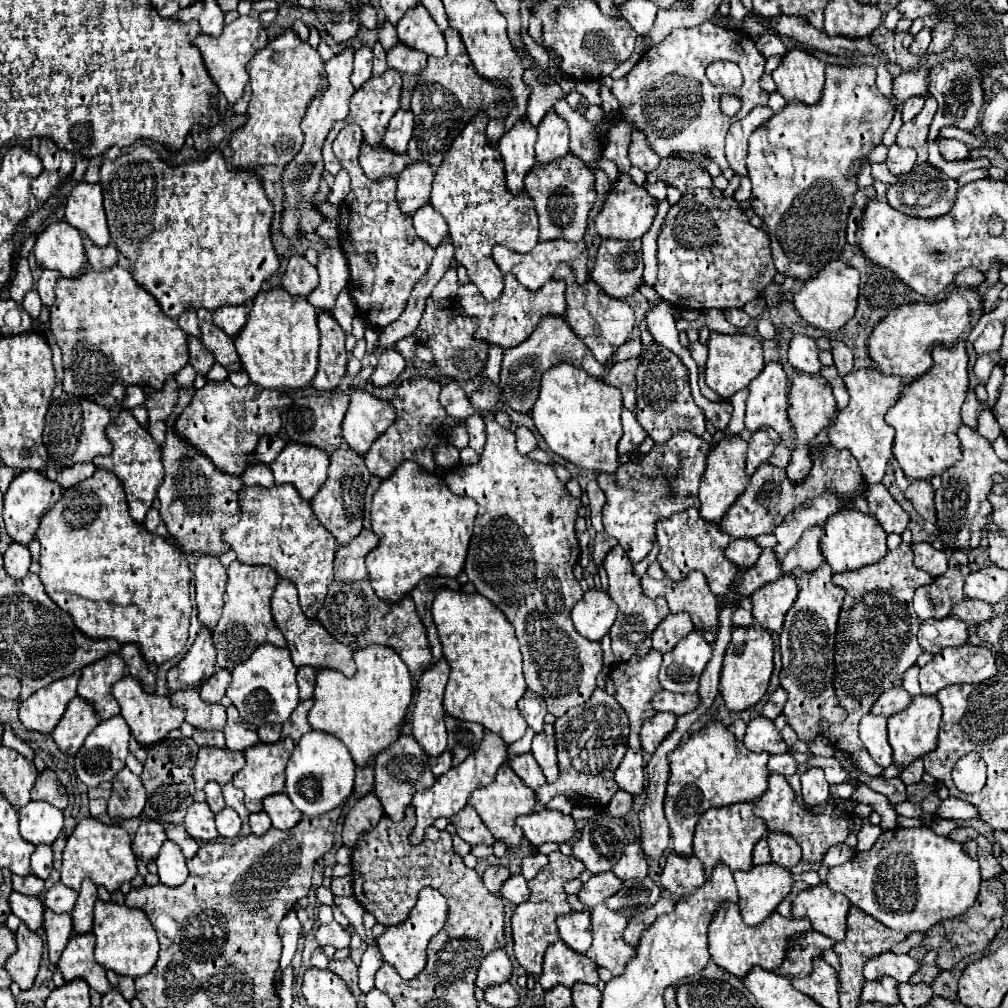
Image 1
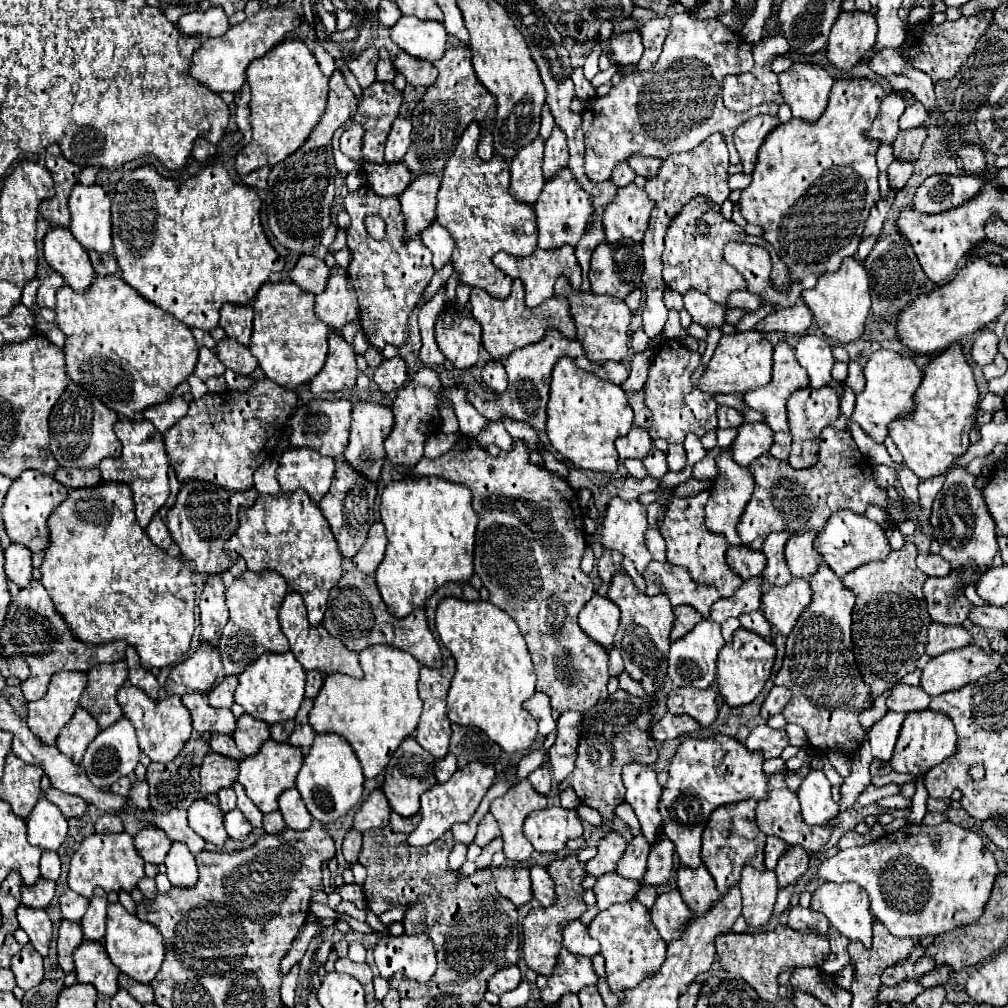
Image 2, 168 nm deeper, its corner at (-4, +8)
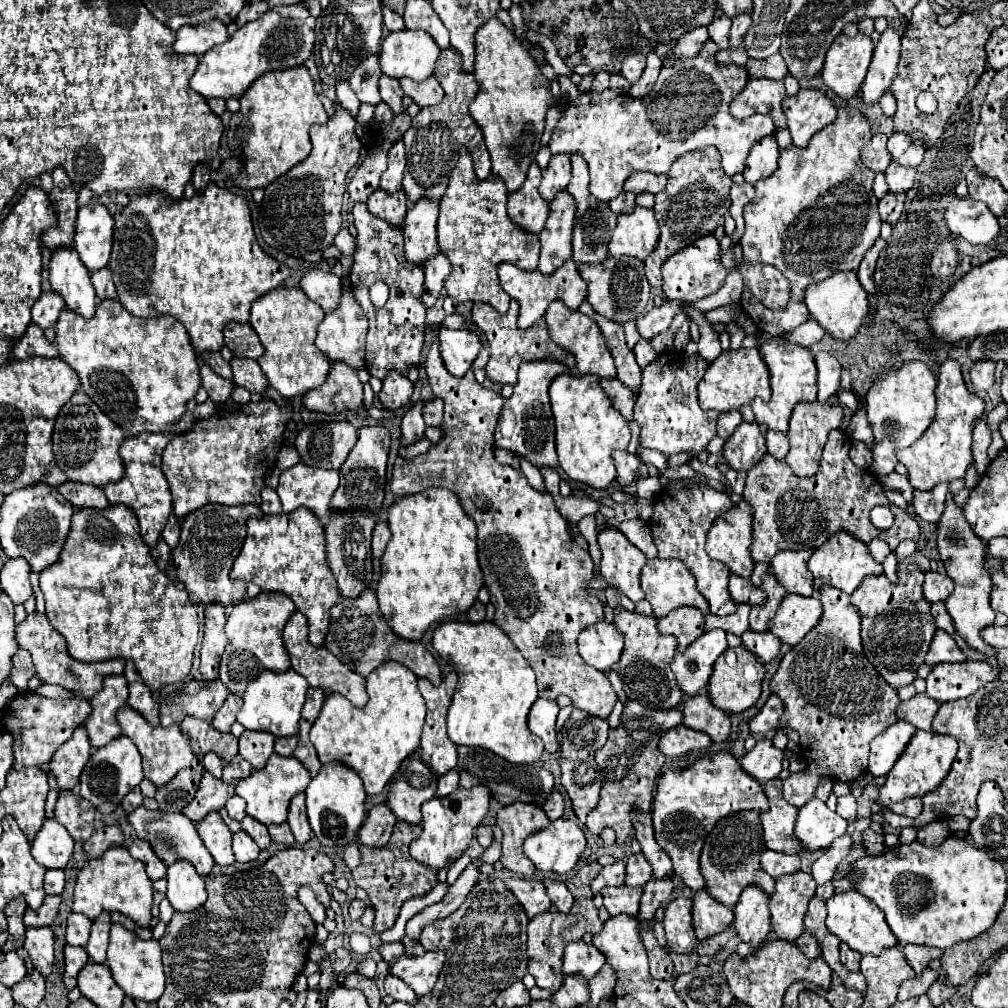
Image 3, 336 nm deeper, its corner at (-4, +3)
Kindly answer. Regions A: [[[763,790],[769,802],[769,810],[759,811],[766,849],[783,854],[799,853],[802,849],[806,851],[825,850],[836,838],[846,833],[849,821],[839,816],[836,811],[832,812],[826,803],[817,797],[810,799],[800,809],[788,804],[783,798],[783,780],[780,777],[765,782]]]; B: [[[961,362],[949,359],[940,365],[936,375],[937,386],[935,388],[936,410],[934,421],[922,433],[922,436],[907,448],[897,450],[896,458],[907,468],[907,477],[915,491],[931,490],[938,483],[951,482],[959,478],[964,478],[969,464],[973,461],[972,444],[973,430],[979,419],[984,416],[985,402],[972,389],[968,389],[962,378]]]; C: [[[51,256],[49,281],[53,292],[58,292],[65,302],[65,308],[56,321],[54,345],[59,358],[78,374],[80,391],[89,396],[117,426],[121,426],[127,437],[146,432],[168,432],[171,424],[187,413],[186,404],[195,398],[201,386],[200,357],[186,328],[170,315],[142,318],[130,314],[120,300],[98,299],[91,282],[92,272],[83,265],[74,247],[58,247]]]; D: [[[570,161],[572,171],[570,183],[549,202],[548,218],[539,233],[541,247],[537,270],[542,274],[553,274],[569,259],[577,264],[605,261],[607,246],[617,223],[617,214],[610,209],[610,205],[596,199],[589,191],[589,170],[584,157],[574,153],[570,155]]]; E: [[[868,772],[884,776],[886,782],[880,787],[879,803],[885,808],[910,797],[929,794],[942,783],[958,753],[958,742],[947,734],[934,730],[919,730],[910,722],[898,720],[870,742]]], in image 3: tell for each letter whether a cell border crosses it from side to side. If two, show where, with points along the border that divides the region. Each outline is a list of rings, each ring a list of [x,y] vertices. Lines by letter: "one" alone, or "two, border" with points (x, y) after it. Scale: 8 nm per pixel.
A: two, border (799, 809), (793, 833), (803, 848)
B: one
C: two, border (98, 299), (95, 311), (89, 317), (82, 316), (67, 307), (65, 308)
D: two, border (564, 189), (572, 196), (576, 207), (571, 241), (571, 258)
E: two, border (917, 729), (901, 753), (884, 776)

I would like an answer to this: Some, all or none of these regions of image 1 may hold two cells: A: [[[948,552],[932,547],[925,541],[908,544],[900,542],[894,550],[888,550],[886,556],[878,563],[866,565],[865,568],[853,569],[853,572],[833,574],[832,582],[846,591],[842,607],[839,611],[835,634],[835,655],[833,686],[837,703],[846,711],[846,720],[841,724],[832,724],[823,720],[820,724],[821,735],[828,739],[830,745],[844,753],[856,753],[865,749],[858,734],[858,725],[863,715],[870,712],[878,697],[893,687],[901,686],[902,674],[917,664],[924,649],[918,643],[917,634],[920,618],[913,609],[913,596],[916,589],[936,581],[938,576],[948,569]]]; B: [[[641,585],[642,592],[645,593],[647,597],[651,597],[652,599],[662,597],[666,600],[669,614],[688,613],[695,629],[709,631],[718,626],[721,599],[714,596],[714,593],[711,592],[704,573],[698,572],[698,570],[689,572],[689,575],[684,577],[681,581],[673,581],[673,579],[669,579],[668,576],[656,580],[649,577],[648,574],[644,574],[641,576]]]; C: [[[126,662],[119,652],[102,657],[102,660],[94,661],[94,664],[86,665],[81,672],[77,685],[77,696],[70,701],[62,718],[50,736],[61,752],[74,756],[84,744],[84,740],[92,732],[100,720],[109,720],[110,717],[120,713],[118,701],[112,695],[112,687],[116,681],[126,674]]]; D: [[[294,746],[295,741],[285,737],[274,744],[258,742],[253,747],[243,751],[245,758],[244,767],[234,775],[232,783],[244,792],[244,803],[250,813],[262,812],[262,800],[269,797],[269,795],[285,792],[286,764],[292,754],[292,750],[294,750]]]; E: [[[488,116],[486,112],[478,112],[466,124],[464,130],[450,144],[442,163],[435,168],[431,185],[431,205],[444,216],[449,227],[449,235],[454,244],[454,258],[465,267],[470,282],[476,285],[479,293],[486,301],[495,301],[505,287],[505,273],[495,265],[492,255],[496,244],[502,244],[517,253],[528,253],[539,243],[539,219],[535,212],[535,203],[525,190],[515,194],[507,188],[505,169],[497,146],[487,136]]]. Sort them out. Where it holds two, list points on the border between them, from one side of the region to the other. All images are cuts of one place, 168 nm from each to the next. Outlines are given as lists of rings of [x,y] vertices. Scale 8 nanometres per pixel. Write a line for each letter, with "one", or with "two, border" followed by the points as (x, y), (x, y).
A: two, border (911, 544), (913, 562), (924, 571), (936, 577)
B: one
C: two, border (77, 696), (84, 699), (91, 706), (99, 720)
D: one
E: one

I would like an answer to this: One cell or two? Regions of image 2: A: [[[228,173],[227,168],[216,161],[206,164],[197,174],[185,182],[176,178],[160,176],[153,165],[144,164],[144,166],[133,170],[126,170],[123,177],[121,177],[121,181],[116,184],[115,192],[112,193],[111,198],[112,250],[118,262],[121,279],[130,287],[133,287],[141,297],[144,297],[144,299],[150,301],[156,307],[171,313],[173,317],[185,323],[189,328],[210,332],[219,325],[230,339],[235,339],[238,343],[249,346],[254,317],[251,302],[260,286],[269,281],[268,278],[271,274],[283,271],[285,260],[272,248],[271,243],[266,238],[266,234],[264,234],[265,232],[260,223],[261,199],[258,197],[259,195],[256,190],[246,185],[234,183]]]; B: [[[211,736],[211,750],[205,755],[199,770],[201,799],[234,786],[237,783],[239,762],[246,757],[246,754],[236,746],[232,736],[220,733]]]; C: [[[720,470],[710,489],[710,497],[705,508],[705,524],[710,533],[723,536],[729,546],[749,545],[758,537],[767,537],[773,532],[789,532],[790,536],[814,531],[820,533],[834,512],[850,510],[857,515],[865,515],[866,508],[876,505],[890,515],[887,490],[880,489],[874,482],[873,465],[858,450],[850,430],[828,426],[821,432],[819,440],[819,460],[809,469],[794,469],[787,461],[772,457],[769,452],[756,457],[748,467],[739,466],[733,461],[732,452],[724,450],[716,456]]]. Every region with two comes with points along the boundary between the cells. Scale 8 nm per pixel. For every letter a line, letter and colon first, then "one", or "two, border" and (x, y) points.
A: two, border (250, 304), (226, 302), (219, 311), (219, 324)
B: two, border (211, 751), (225, 756), (239, 761)
C: two, border (747, 467), (752, 477), (753, 488), (736, 526), (736, 531), (742, 544)

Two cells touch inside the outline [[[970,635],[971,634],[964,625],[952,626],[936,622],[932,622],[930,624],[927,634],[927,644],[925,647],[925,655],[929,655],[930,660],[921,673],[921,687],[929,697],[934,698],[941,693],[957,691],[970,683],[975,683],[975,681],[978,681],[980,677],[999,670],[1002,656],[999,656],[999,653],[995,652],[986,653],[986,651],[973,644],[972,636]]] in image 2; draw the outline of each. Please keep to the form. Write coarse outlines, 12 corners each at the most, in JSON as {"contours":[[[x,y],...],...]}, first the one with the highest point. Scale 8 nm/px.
{"contours":[[[932,622],[925,655],[930,658],[973,644],[964,625]],[[974,644],[930,658],[931,698],[999,670],[1002,656]]]}

